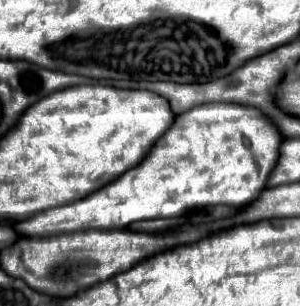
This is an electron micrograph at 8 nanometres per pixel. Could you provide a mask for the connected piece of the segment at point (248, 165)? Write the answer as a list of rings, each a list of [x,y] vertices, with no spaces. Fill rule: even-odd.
[[[204,103],[178,115],[172,127],[154,143],[144,163],[132,167],[122,177],[112,181],[108,187],[94,191],[94,195],[88,195],[64,207],[54,207],[52,211],[42,211],[40,215],[16,223],[16,231],[22,231],[28,237],[50,237],[84,229],[124,229],[134,221],[182,217],[190,209],[206,205],[240,207],[258,199],[260,193],[268,187],[272,169],[280,159],[282,143],[284,135],[274,125],[274,121],[266,117],[258,107],[240,107],[240,103]]]

